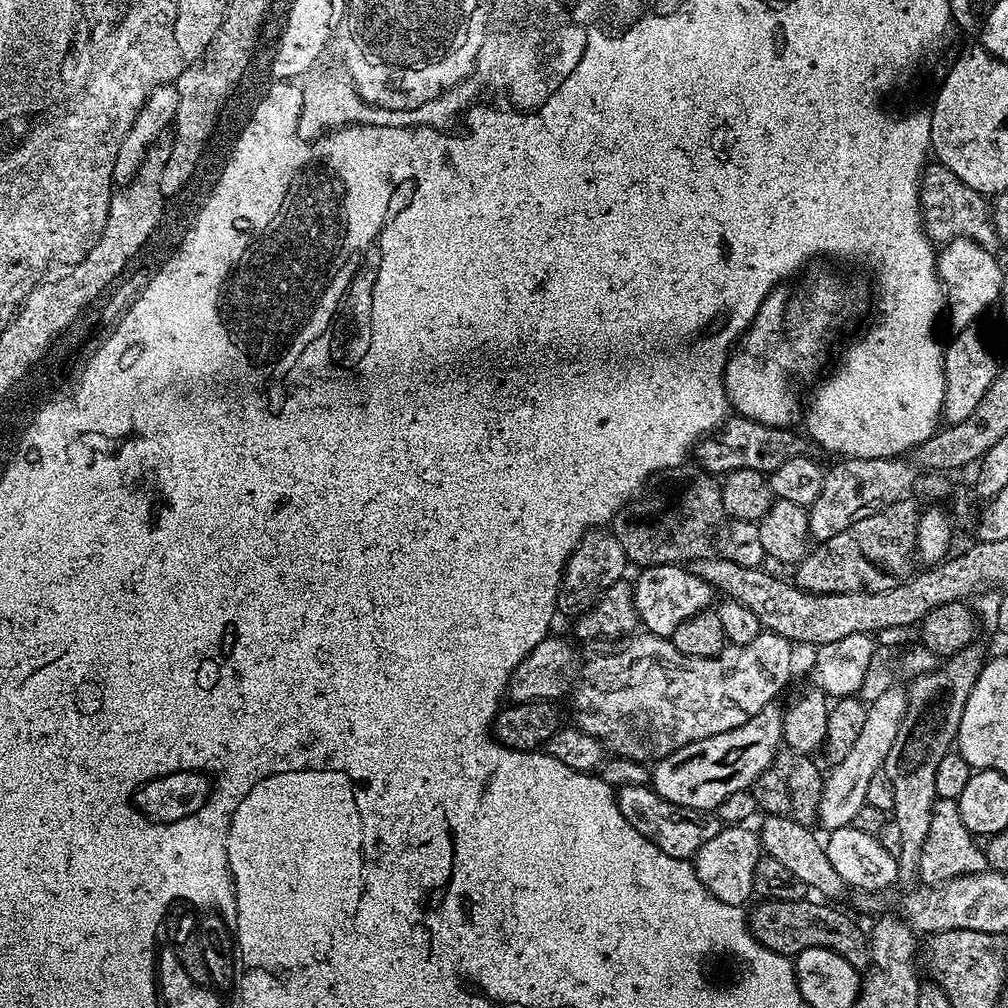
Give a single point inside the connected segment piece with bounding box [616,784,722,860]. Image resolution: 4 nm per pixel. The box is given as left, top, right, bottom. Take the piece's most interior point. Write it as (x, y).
(679, 831)

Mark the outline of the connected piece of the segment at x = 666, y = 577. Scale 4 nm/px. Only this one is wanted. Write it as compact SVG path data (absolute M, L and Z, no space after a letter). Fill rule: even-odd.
M649 564L631 581L639 623L656 636L671 638L686 618L705 611L714 595L712 585L680 564Z

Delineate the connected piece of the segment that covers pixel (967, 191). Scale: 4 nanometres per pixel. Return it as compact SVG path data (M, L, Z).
M939 162L929 163L920 174L920 219L928 239L936 246L943 246L957 238L973 240L987 249L997 243L992 210L985 193L966 186L962 178Z

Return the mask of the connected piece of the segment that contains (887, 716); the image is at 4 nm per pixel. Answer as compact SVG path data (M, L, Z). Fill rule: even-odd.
M898 686L888 687L876 700L869 703L866 720L858 732L857 741L842 758L842 762L833 765L825 777L816 815L817 821L820 820L825 831L849 827L858 810L867 803L870 779L883 769L886 755L894 744L894 737L898 734L898 726L907 705L907 691Z

